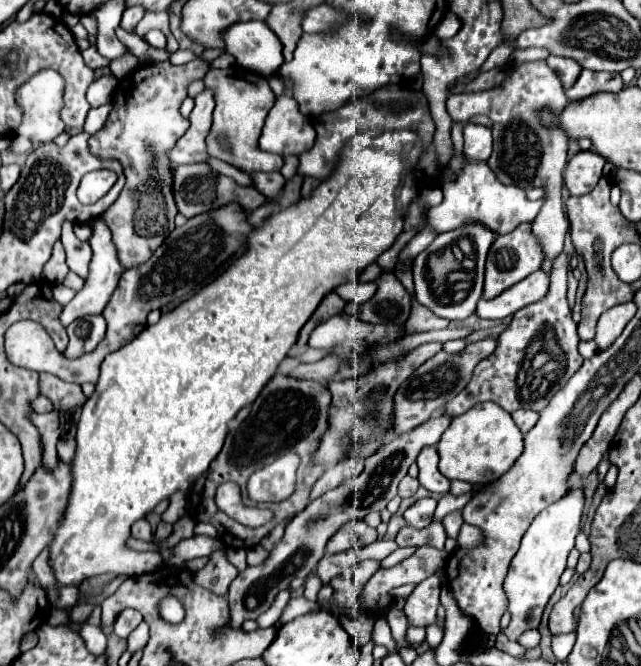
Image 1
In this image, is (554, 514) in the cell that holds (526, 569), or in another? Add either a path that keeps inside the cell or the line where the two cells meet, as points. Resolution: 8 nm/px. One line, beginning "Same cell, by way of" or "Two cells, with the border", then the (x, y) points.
Same cell, by way of (546, 542)

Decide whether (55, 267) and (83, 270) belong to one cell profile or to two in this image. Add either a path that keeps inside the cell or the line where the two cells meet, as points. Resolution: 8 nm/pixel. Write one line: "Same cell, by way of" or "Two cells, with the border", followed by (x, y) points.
Two cells, with the border (60, 240), (63, 244), (66, 253), (66, 262), (69, 266), (70, 272)

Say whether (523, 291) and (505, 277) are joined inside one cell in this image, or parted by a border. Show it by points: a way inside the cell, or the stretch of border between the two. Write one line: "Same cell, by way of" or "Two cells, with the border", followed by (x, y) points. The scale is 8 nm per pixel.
Two cells, with the border (482, 298), (493, 300), (495, 297), (501, 296), (501, 293), (504, 293), (509, 287), (525, 280), (525, 277), (528, 277), (531, 273), (541, 270)

